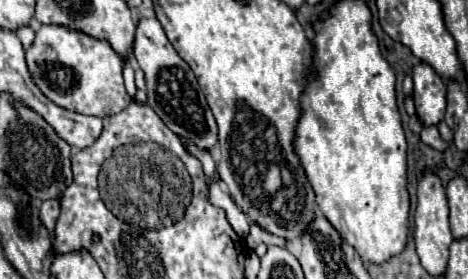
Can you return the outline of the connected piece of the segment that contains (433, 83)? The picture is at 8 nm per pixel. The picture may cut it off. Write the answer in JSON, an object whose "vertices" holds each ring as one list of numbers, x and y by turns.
{"vertices":[[418,64,412,70,416,114,424,126,434,126,446,112,446,82,436,76,428,64]]}

